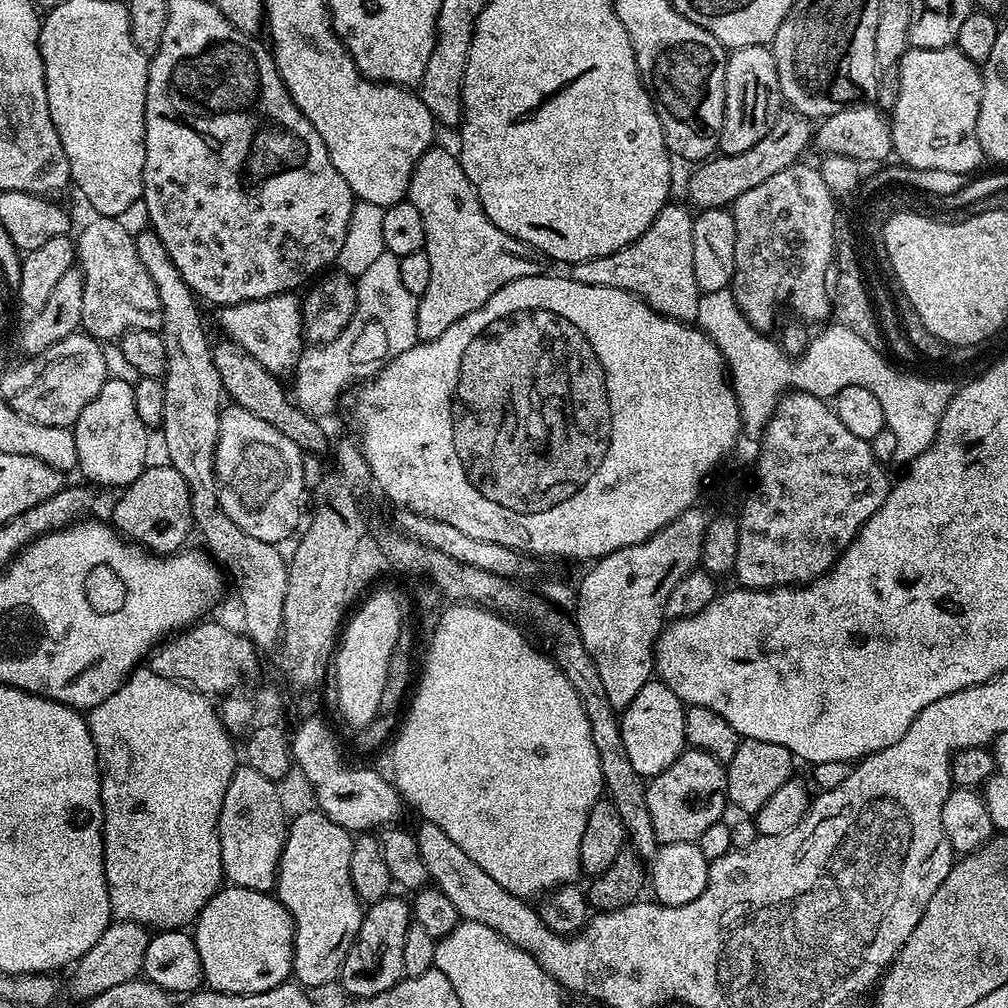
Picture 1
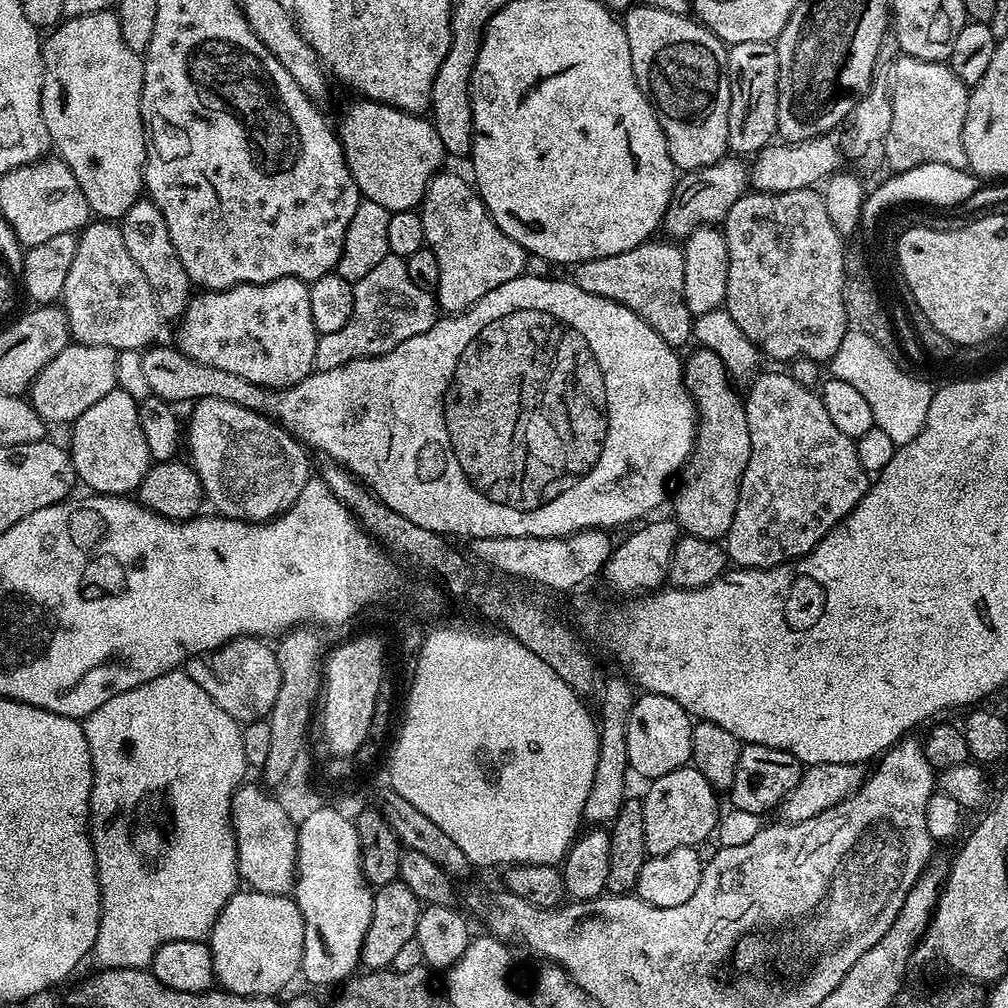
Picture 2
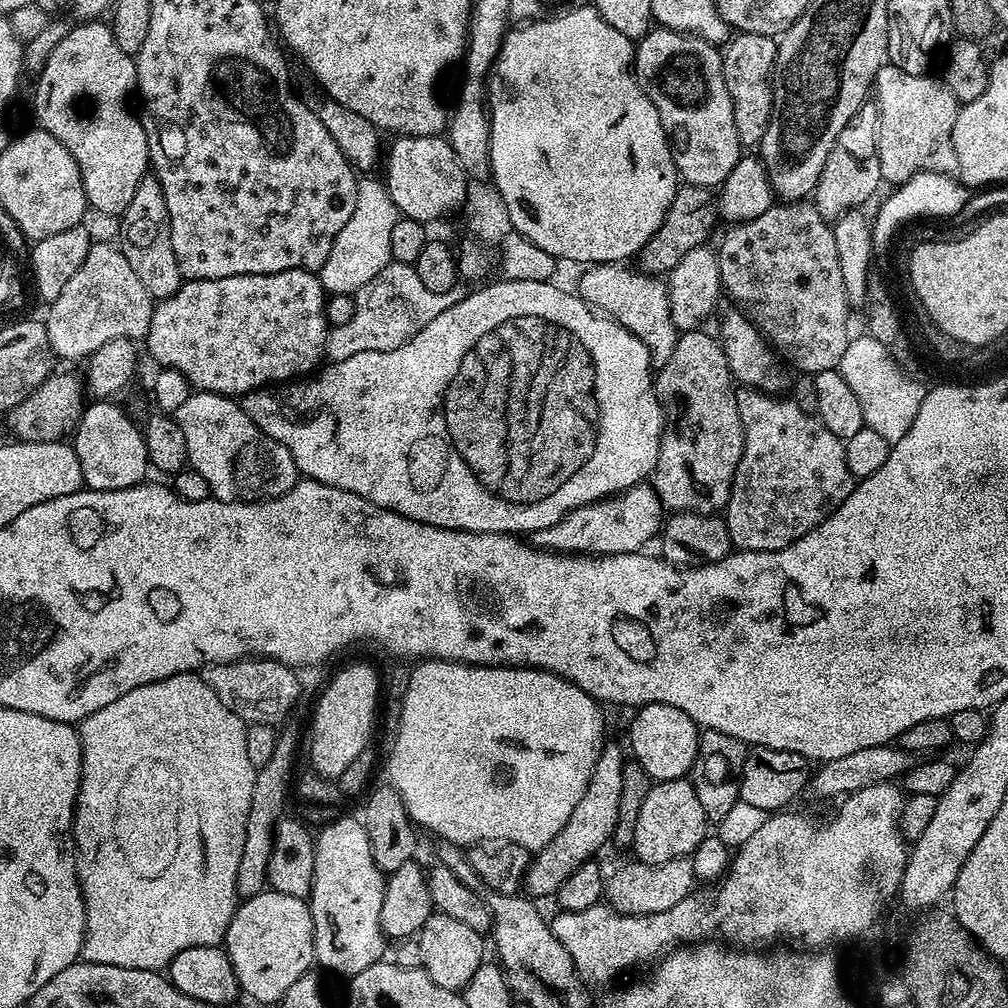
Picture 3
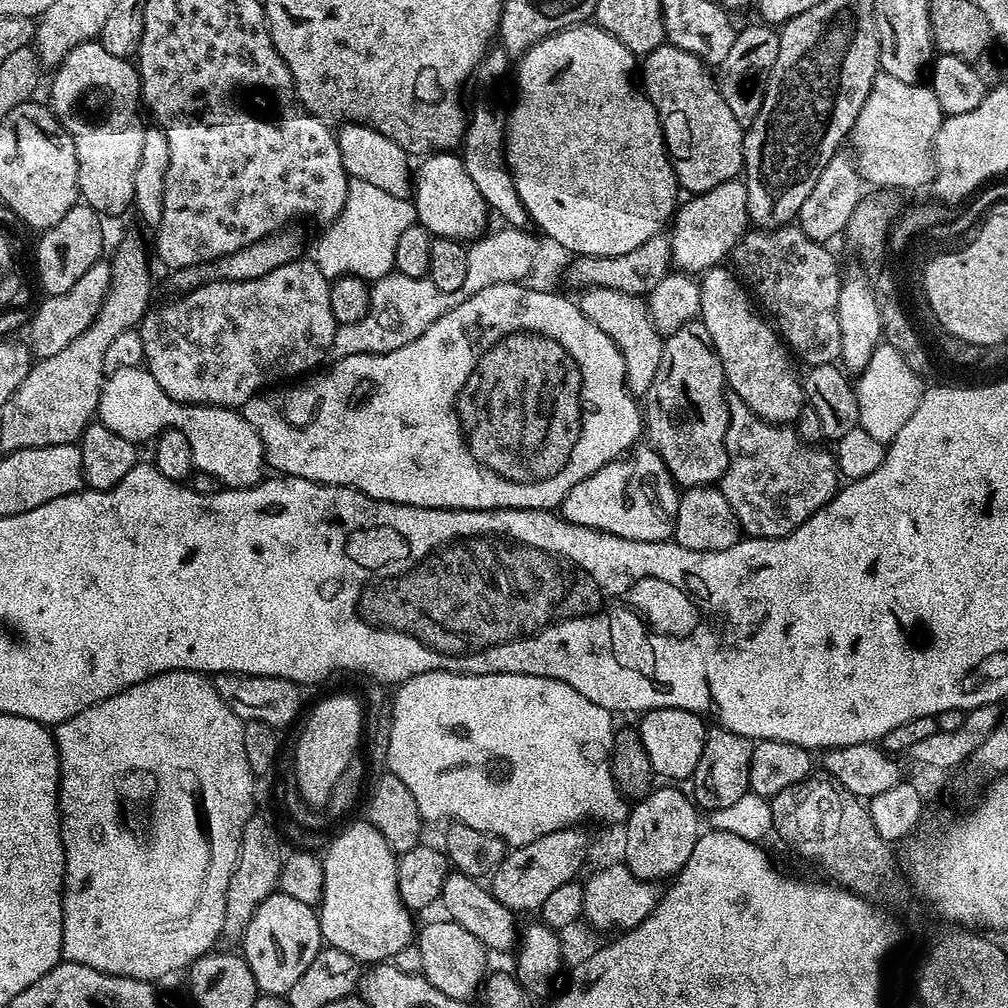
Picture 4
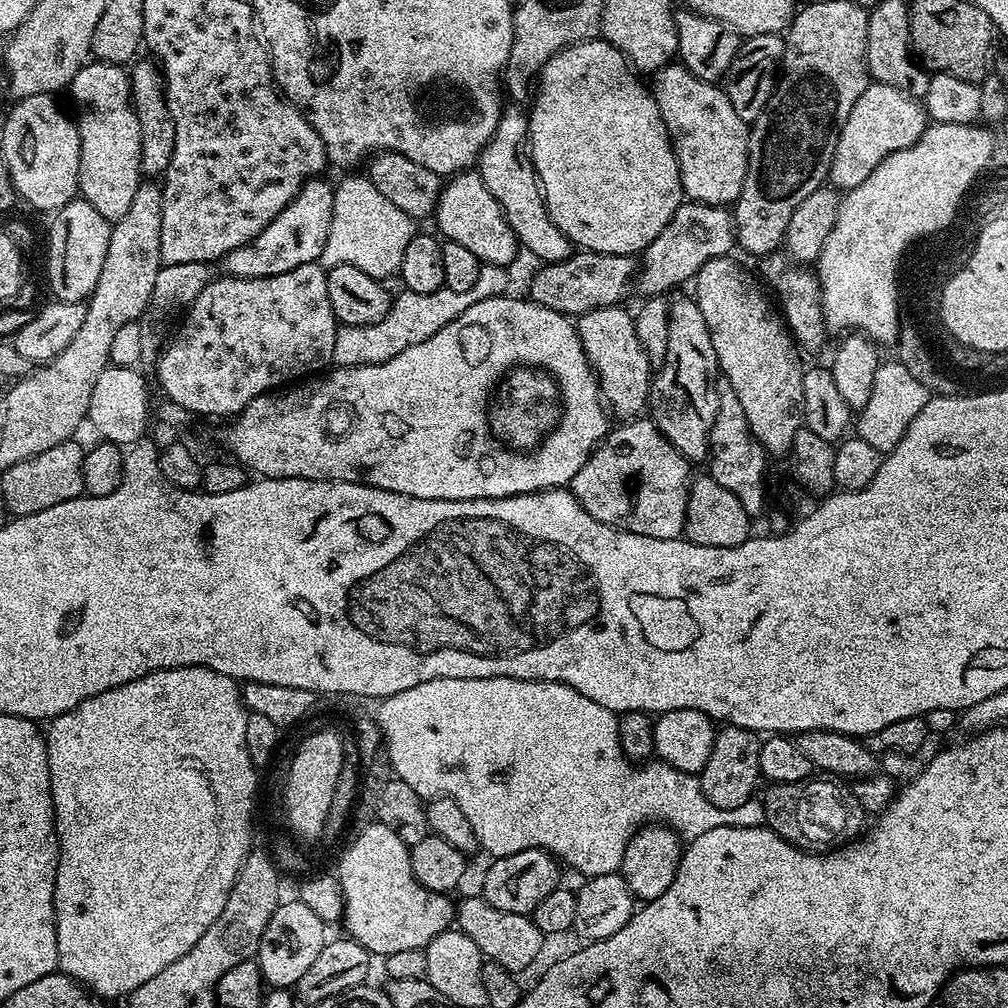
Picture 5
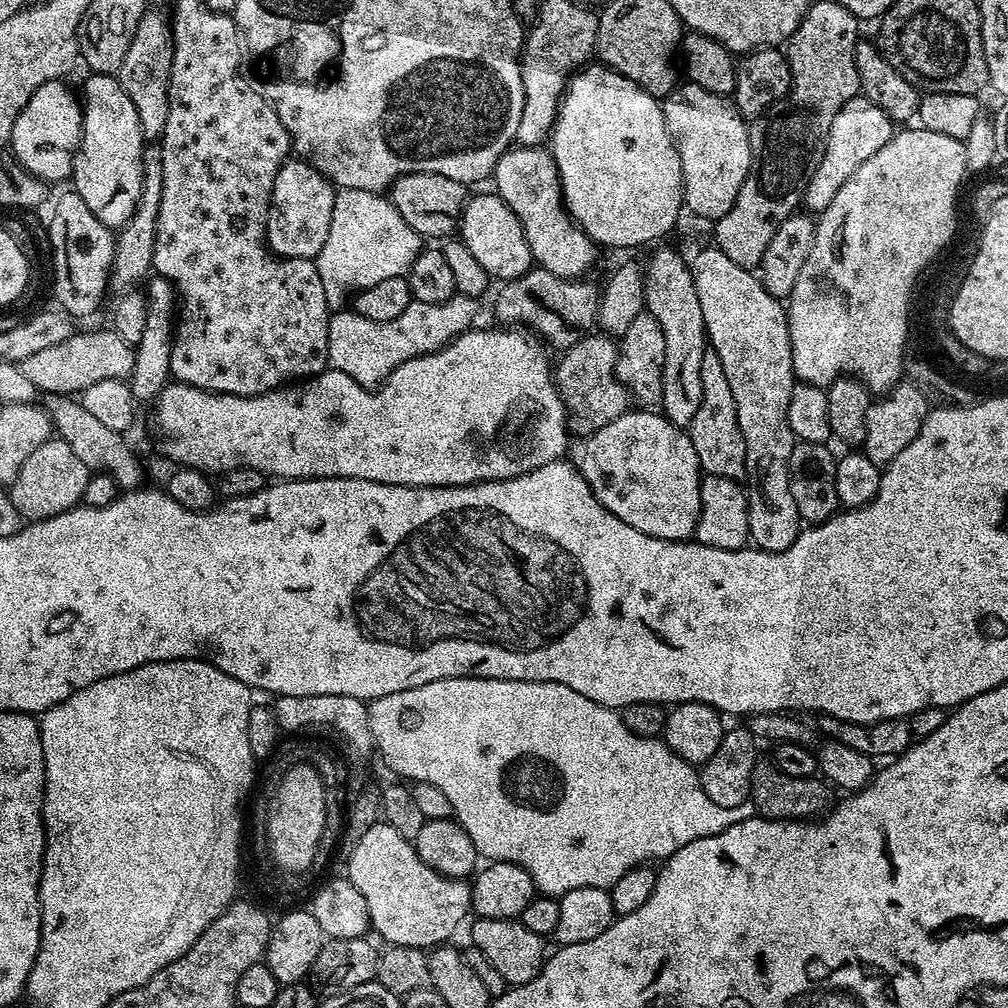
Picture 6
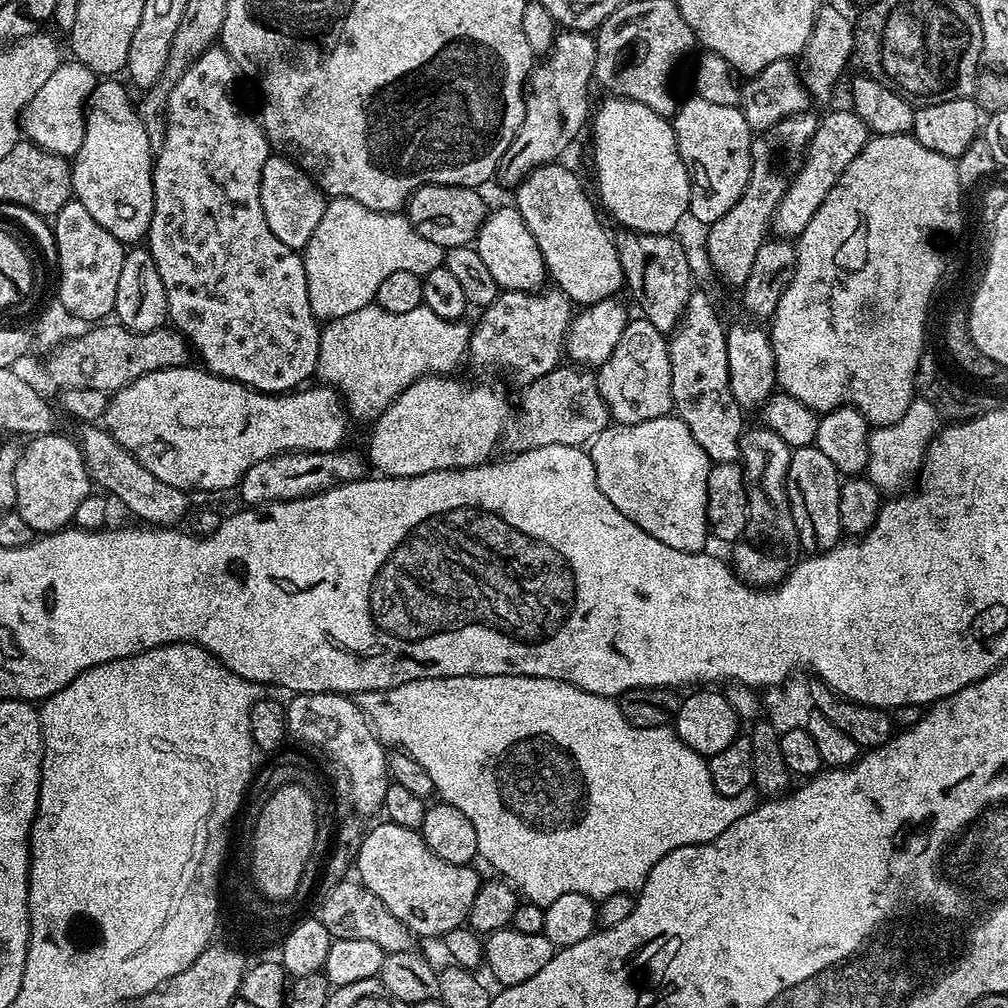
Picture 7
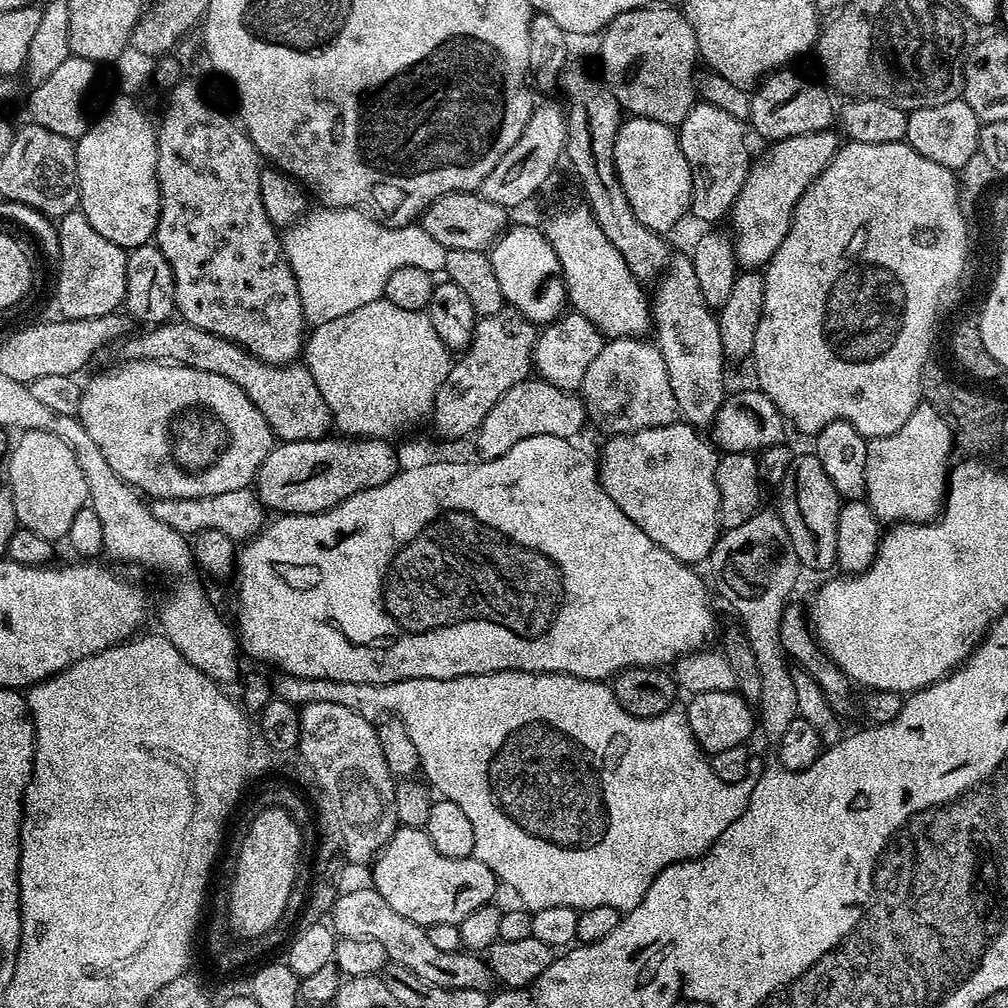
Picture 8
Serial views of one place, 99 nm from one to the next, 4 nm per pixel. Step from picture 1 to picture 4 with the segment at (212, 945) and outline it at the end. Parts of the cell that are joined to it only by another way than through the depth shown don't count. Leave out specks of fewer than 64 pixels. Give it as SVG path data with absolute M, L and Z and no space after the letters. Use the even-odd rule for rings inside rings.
M274 891L254 910L254 918L238 941L239 951L248 964L261 993L287 997L290 986L302 978L306 966L320 953L320 918L317 909L306 902L290 898L290 894Z

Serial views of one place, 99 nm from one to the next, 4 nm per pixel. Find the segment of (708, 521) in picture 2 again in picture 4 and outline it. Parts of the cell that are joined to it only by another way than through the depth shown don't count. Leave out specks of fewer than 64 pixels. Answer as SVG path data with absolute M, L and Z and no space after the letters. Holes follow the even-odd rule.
M699 318L667 337L658 374L642 404L642 424L651 447L666 462L681 489L719 485L728 469L726 430L730 422L722 362Z

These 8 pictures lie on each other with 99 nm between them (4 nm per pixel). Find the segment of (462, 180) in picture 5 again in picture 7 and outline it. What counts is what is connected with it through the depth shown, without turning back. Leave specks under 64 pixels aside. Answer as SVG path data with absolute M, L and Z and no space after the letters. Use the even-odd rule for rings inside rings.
M514 206L495 208L484 217L474 241L476 253L482 257L486 270L494 274L494 282L504 290L536 290L546 280L544 255L534 242L534 234L526 226L522 214Z

